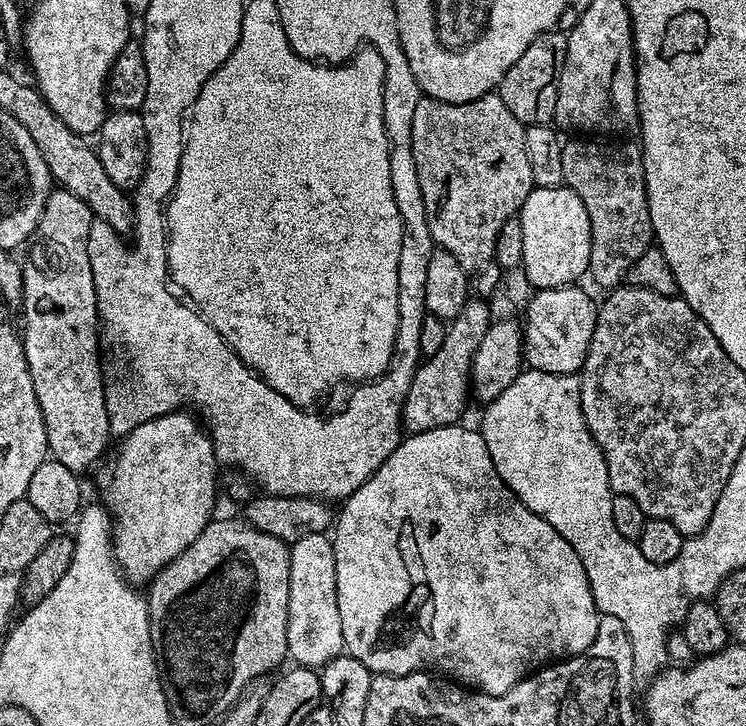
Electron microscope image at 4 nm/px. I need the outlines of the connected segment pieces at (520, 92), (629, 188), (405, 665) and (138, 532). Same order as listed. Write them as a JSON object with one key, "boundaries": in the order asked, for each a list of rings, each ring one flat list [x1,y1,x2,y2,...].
{"boundaries":[[[559,30,543,32,536,36,530,46,526,46,526,51,522,53,522,58,506,70,502,78,498,95,502,102,506,102,506,110,514,114,521,124,547,124,553,123,556,114,556,99,558,98,558,86,562,78,562,66,566,62,566,50,568,49,568,33]],[[568,138,563,141,564,149,562,150,562,174,564,175,564,184,574,190,582,198,582,206,586,206,586,214,590,218,590,262,588,263,587,275,593,276,598,283,604,287,604,290,615,290,625,283,630,266,646,254,648,248,653,247,654,237,652,235,652,223,650,222,650,210,648,209,648,195,646,194,646,178,644,177,644,154,639,143,632,144,603,144,600,138]],[[463,423,447,424,441,428,434,430,426,430,425,432,413,432,405,435,399,446,390,454,390,458,386,458,386,462,382,462,382,466,378,466,378,470,370,477,362,486,358,486,358,490,354,490,354,494,343,501,344,508,334,520,334,533,331,537,334,546,334,566,336,567,336,581,338,582,338,614,342,614,342,638,344,639,344,647,347,655,358,658,358,662,362,662,362,666,366,666,368,671,373,674,383,674,385,676,405,676,411,672,430,672,439,674,441,677,447,678,465,688,471,688,477,692,485,692,486,694,506,694,506,690,510,690,515,686,517,680,523,680,525,676,532,675,533,672,539,672,540,669,548,667,549,664,555,664,562,660,569,660,572,656,577,656,586,651,586,649,594,642,594,634,598,634,598,622,602,615,599,608,594,602,594,594,590,590,590,582,586,578,586,570,582,566,582,562,578,558,578,554,574,554,574,546,570,546,570,542,566,542,566,538,562,538,562,534,558,534,558,530,554,530,554,526,550,526,550,522,546,522,538,514,534,514,534,510,527,508,518,497,502,482,502,478,498,474,498,470,494,470,494,458,490,458,490,450,486,446,483,436,475,427,464,428]],[[177,410,133,428,119,441,116,457,100,476,100,488,104,491,102,503,112,517,112,549,116,563,124,577,137,586,147,585,166,565,174,562,174,558,178,558,178,554,182,554,182,550,191,546,194,538,206,530,214,516,212,507,216,504,218,469,216,451,211,435,202,427,201,421,186,413]]]}

